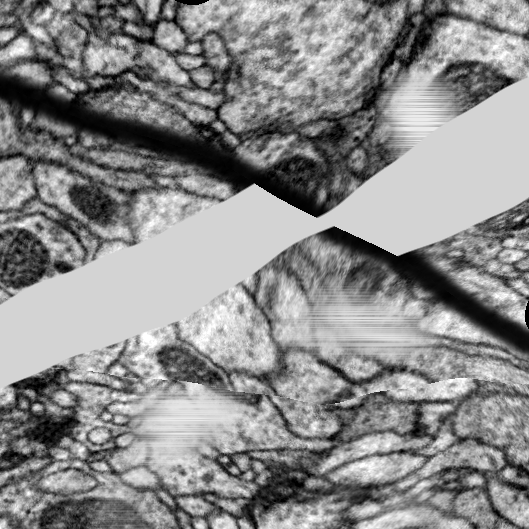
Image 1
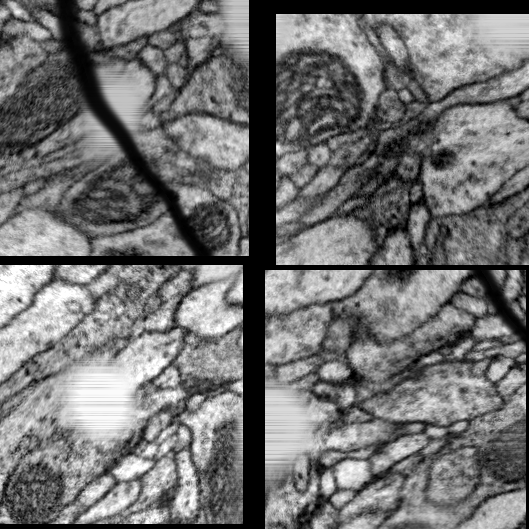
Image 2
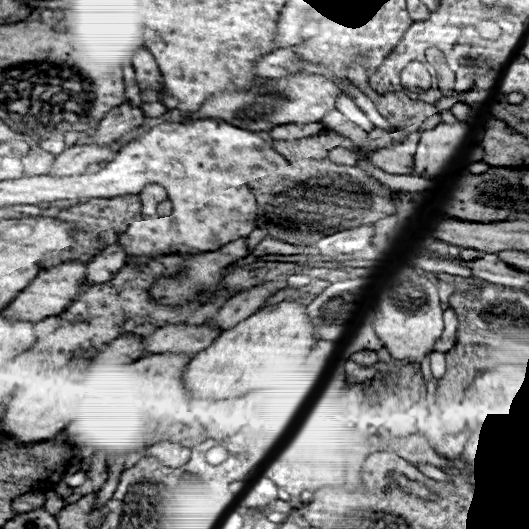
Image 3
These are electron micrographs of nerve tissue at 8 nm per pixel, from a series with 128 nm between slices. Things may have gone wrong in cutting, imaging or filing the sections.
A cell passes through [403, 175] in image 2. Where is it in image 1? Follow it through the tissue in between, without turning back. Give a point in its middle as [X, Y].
[357, 158]

